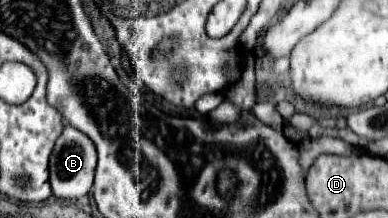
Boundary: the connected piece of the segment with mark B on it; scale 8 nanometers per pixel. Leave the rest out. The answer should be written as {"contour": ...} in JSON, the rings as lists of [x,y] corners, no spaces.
{"contour":[[[66,126],[62,136],[56,140],[56,146],[50,156],[50,184],[54,196],[64,200],[78,200],[82,196],[88,196],[94,182],[94,170],[96,170],[96,148],[92,140],[74,126]]]}

